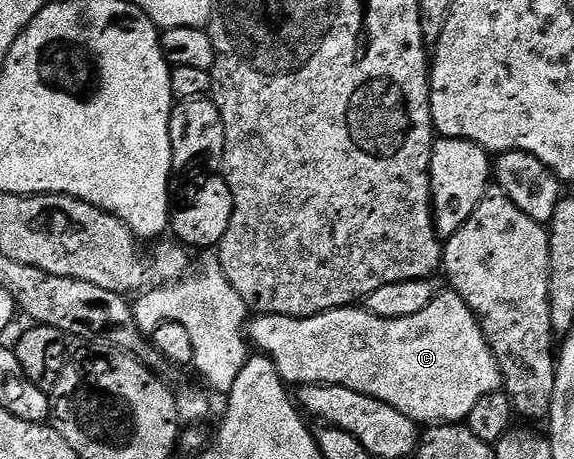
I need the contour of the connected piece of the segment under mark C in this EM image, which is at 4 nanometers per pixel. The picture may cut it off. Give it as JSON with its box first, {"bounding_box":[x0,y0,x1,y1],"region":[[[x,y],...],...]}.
{"bounding_box":[247,289,503,425],"region":[[[452,289],[438,293],[423,310],[415,313],[415,317],[380,319],[361,305],[336,307],[334,311],[324,311],[302,319],[258,314],[248,324],[247,339],[260,354],[272,359],[275,369],[286,384],[326,383],[346,387],[399,409],[399,413],[418,425],[461,423],[468,420],[479,397],[487,397],[487,393],[502,390],[503,387],[497,359],[481,332],[477,316],[463,301],[463,297],[459,297]]]}

